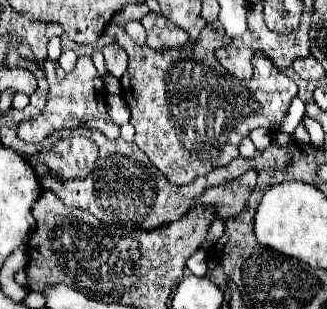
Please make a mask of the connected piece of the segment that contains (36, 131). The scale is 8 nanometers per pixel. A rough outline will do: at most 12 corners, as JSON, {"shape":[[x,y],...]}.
{"shape":[[90,57],[66,73],[44,62],[48,101],[18,137],[38,143],[58,129],[120,137]]}

